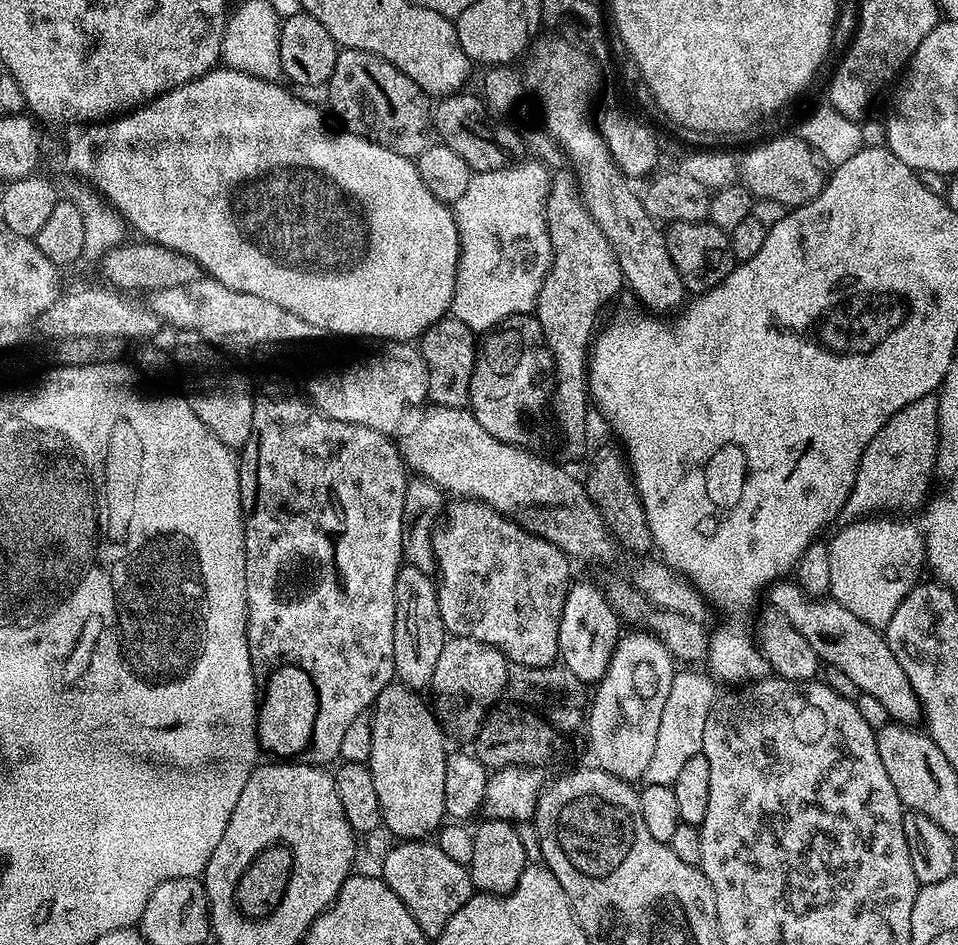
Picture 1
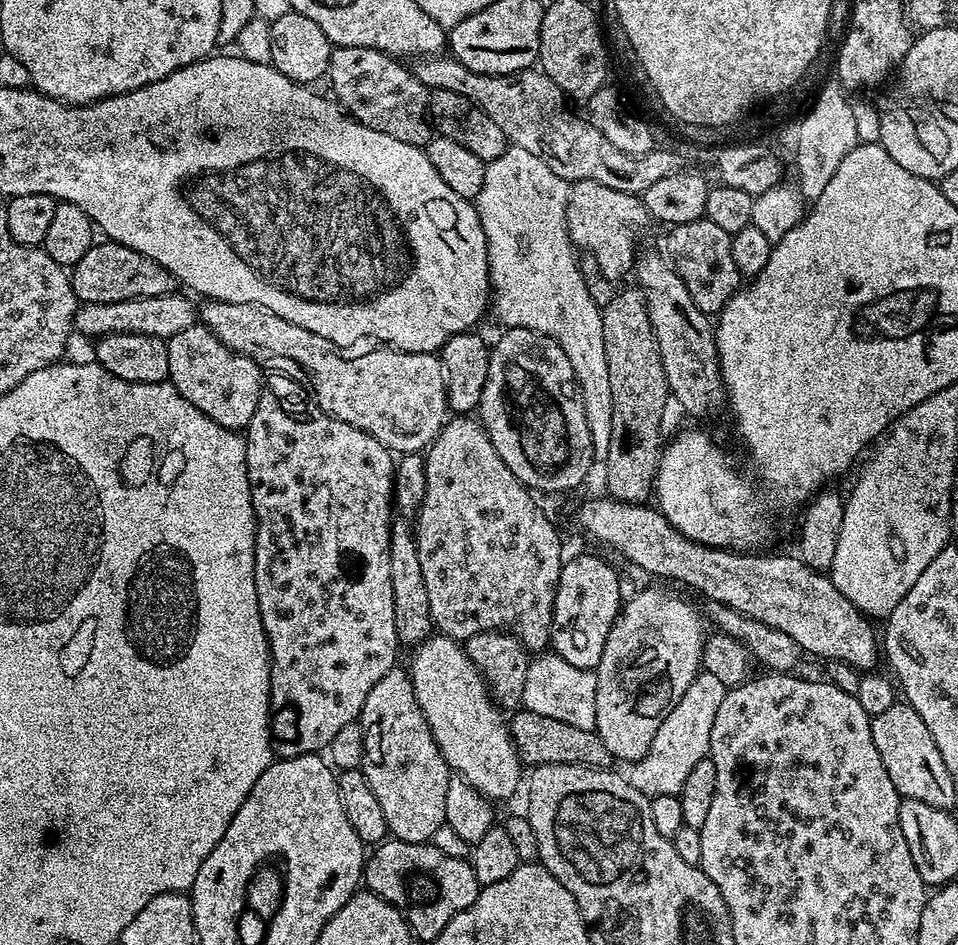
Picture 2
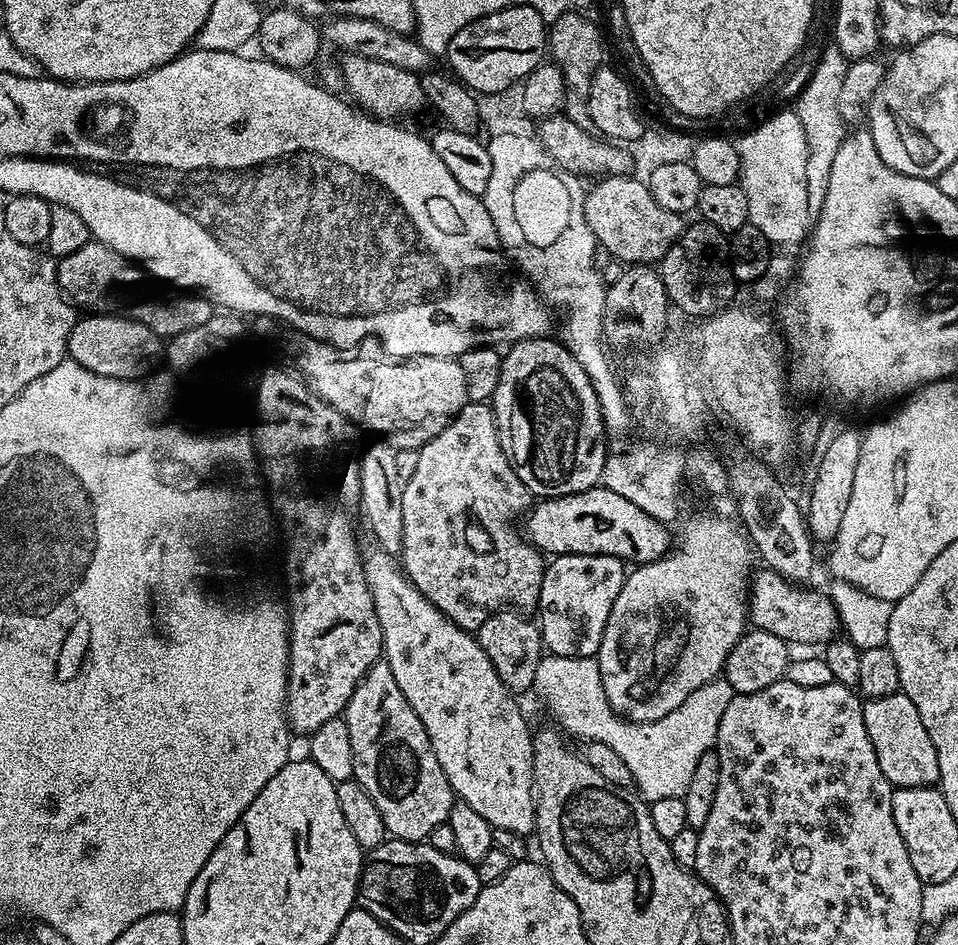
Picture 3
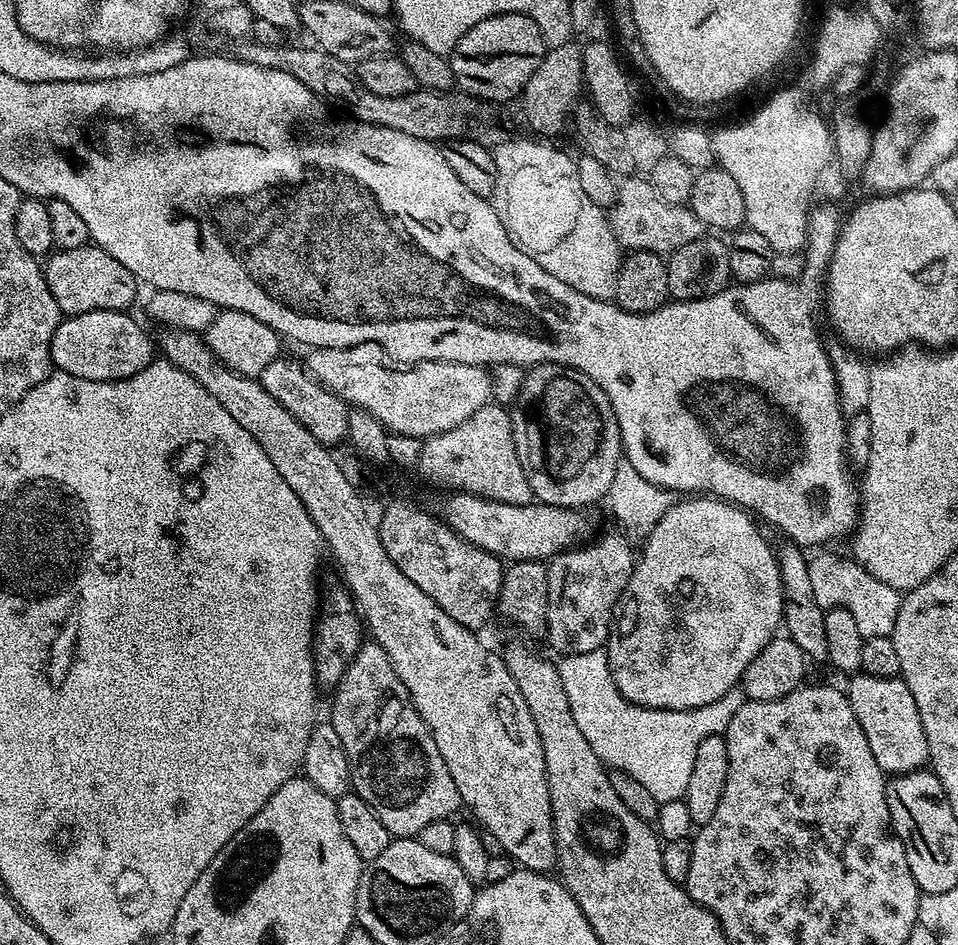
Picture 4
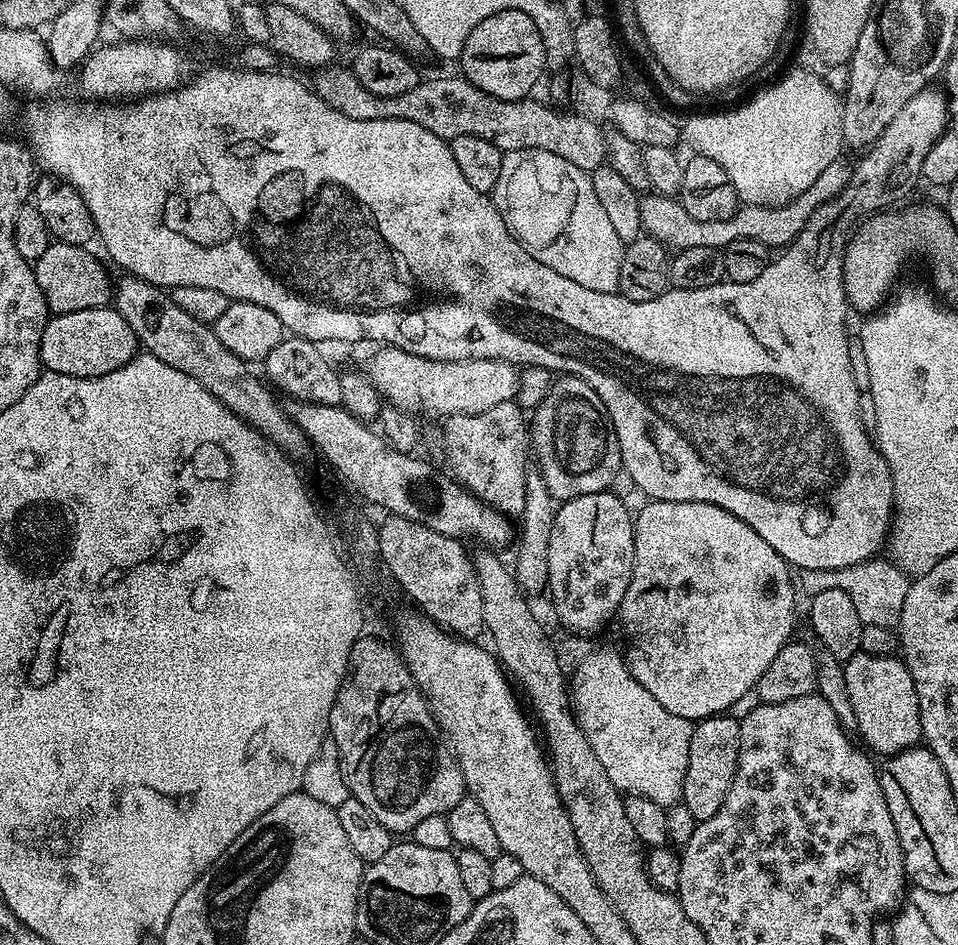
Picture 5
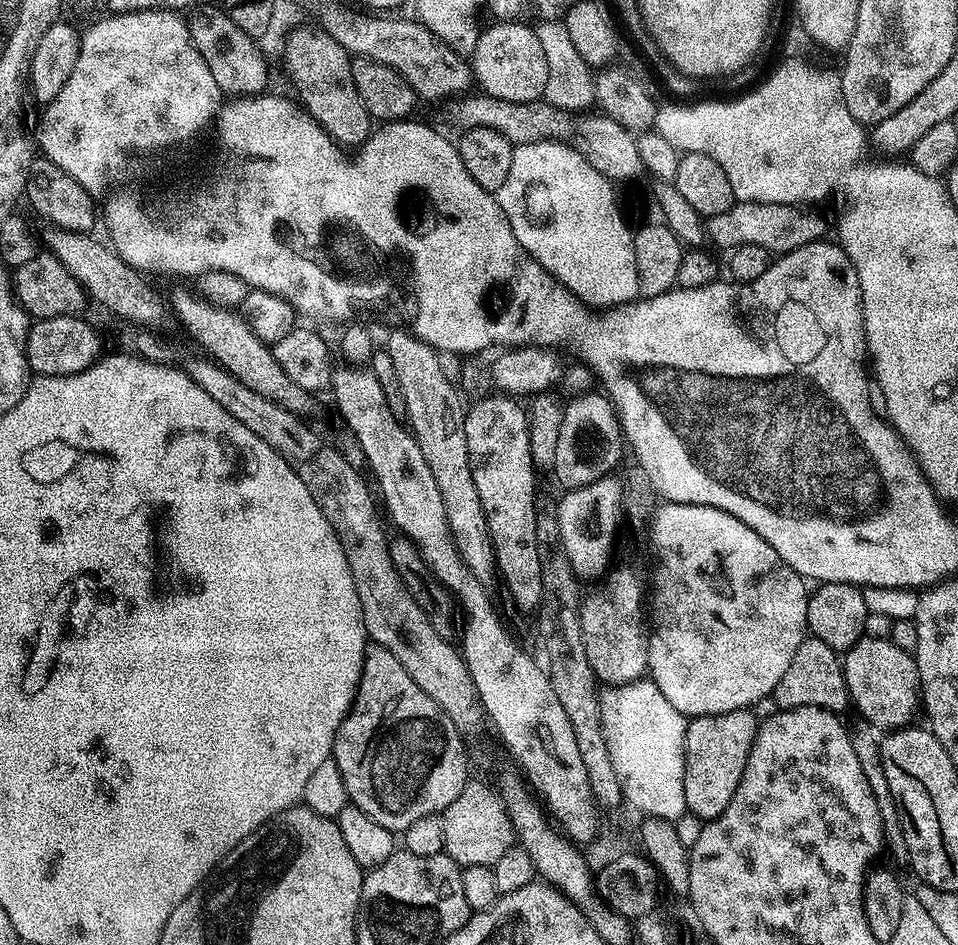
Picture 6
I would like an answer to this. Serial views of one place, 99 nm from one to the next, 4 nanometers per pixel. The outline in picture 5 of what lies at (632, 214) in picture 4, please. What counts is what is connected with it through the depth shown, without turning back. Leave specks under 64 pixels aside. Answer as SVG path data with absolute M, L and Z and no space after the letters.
M844 158L835 160L826 170L822 170L822 174L818 174L814 186L807 188L801 196L793 196L790 202L770 206L769 208L761 204L744 204L737 208L736 213L730 218L722 218L722 222L698 222L698 218L693 218L690 214L686 214L686 210L680 205L679 199L659 194L648 194L640 202L641 226L647 235L653 236L659 244L663 244L669 250L679 250L690 246L710 246L711 248L722 250L726 246L730 246L730 242L735 240L762 242L770 250L783 250L798 238L798 234L802 234L802 230L810 222L812 215L824 204L829 204L848 185L854 168L852 164L848 165L846 160Z

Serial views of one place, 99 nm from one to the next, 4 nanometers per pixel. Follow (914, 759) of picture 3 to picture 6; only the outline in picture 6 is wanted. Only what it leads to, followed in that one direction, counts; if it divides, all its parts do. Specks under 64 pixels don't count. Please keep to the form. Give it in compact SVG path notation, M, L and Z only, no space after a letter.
M861 636L860 641L843 653L844 681L848 687L851 707L856 707L863 719L885 730L907 728L920 704L920 679L916 657L911 651L899 648L895 639Z

